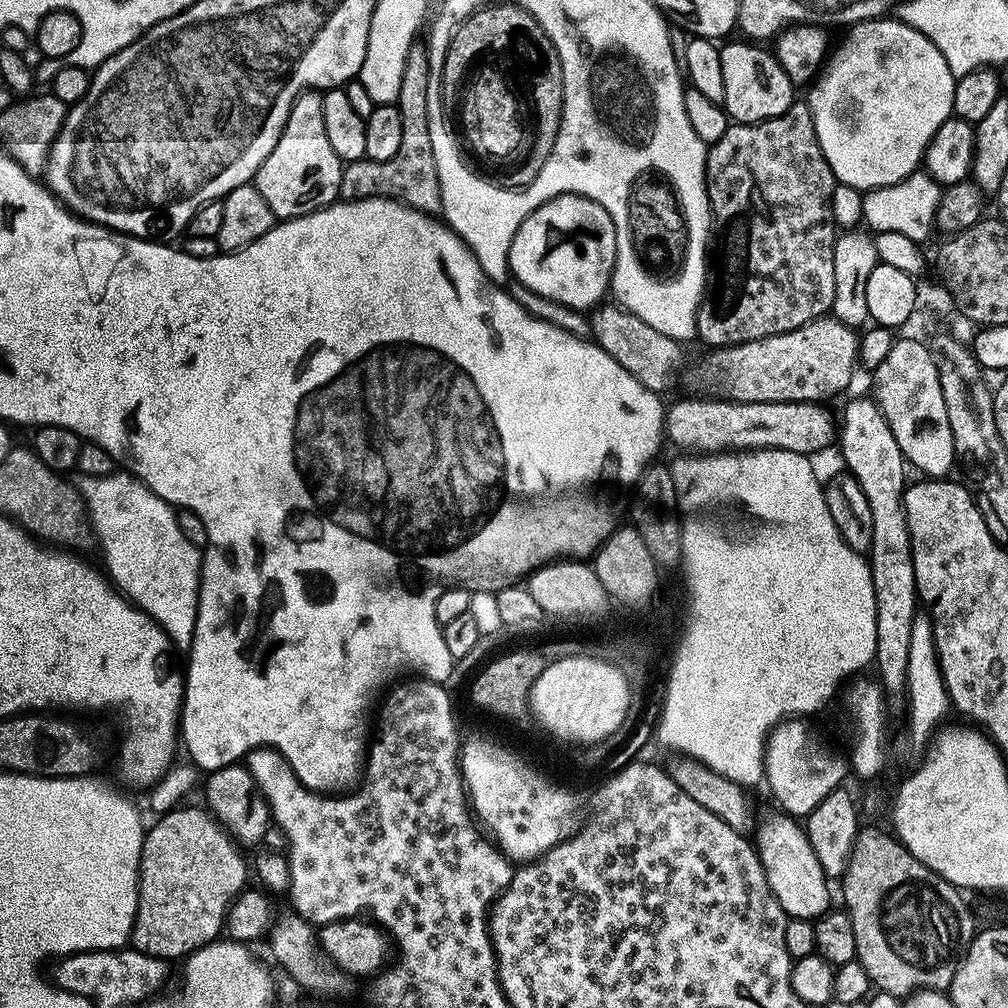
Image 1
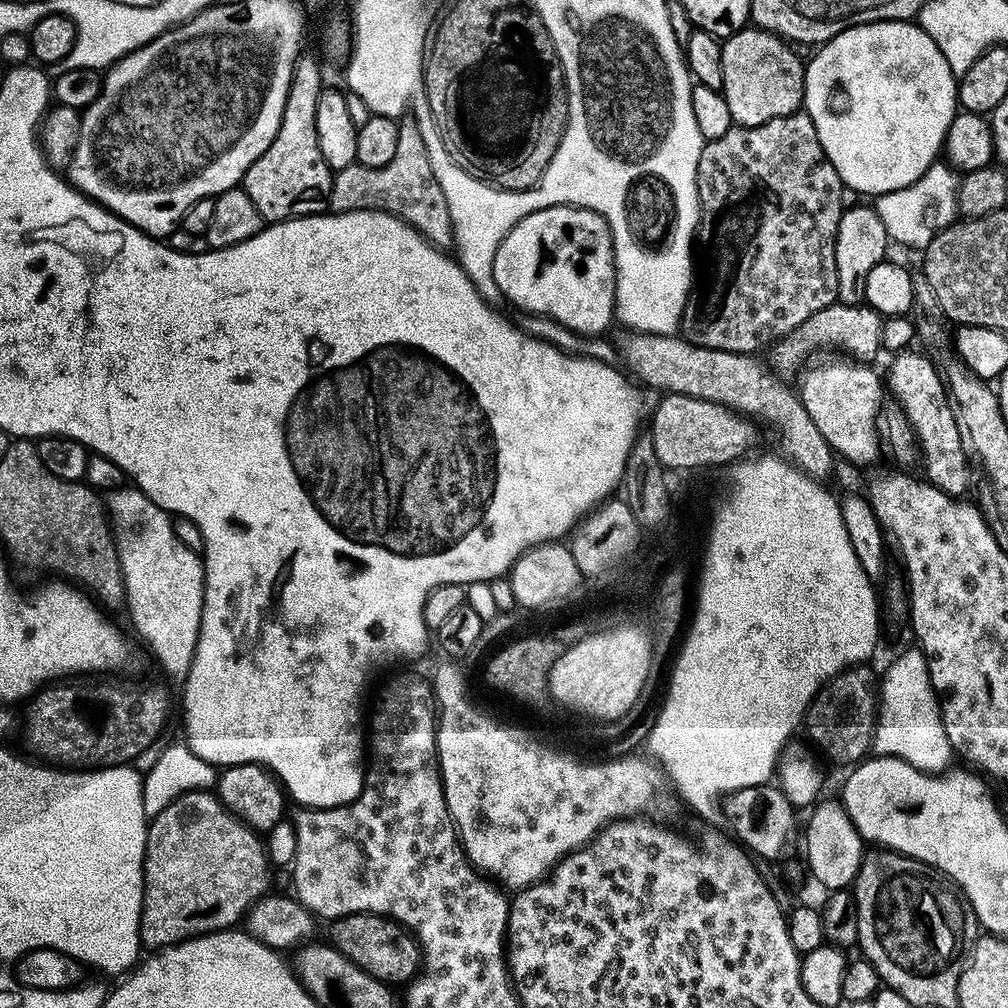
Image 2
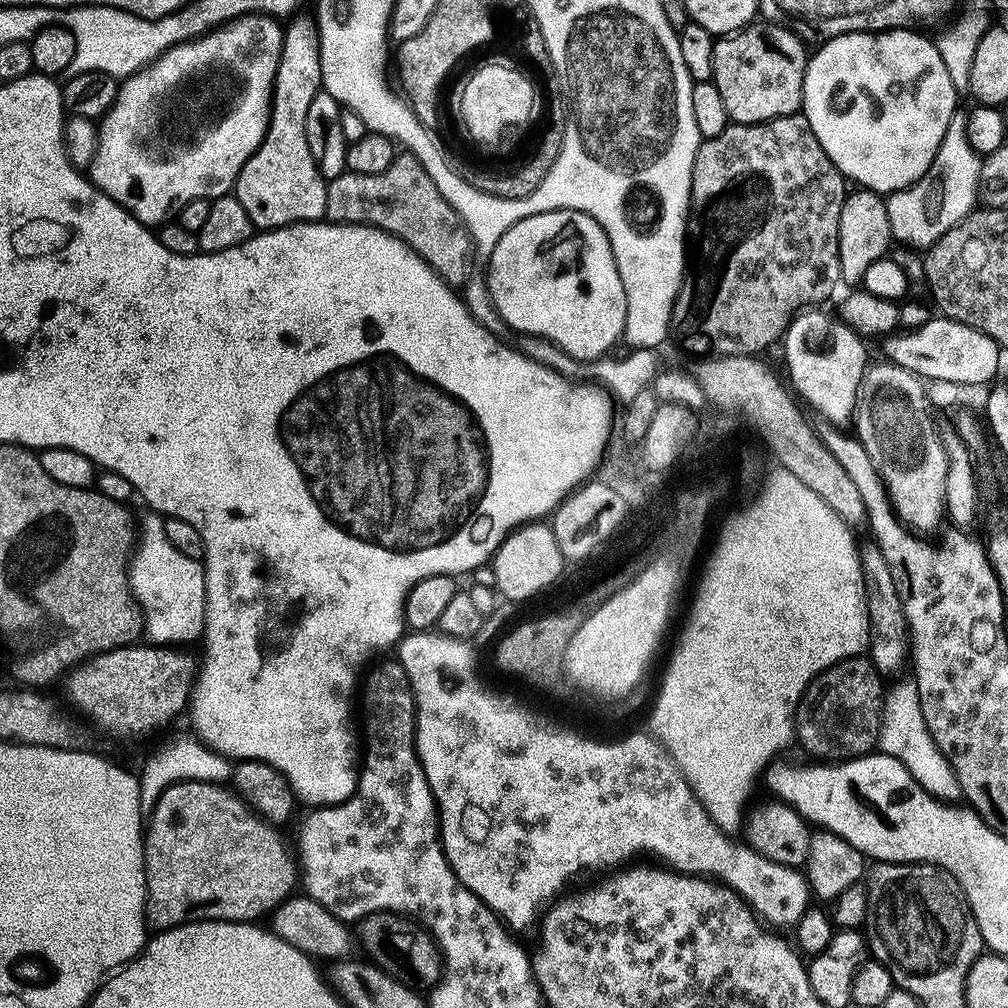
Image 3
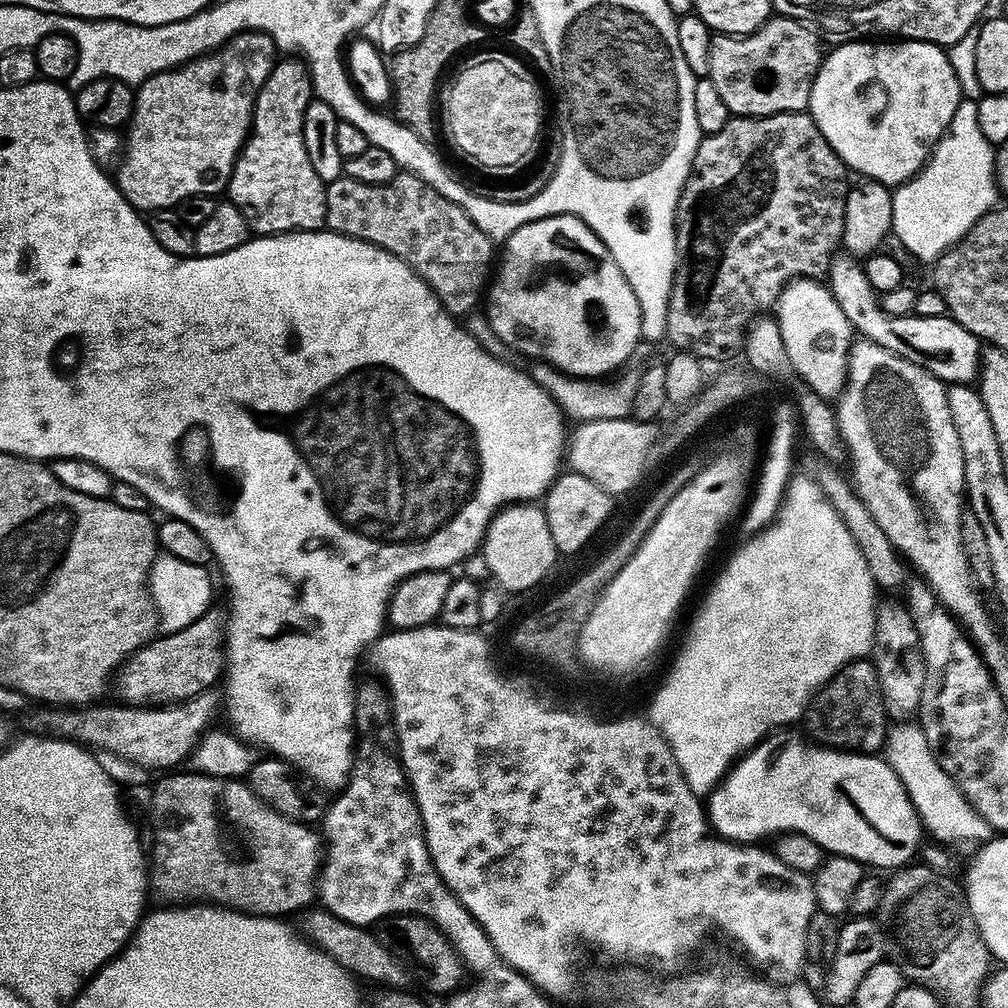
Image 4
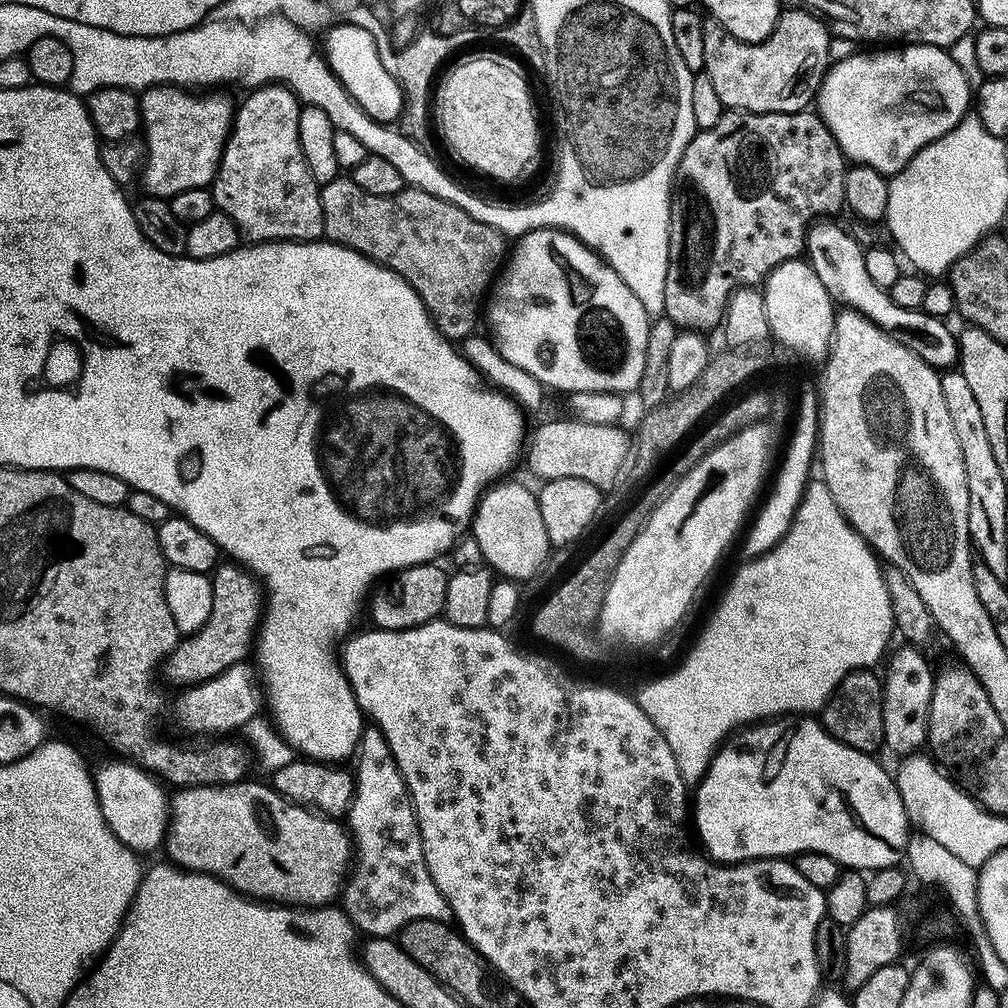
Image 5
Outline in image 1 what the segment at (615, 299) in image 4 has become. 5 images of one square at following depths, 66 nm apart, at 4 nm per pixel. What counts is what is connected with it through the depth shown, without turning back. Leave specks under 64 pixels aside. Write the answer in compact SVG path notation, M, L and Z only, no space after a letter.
M559 196L522 222L507 261L515 283L550 302L588 314L600 308L606 300L604 295L609 295L617 254L614 218L598 202L584 196Z

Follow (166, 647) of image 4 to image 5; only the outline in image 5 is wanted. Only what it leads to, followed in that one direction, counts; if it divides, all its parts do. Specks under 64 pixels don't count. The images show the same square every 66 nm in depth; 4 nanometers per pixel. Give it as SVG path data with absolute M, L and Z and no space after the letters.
M224 562L215 569L211 581L214 595L212 613L206 626L181 639L179 647L165 661L162 670L163 675L166 674L172 683L181 688L212 681L233 665L243 663L251 653L251 644L262 620L262 588L251 572L235 563Z

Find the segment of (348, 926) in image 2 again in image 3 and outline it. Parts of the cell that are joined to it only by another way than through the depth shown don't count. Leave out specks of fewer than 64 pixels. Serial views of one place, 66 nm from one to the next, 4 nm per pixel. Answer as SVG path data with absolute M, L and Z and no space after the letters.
M375 912L359 921L356 936L376 966L419 993L430 992L443 976L443 957L431 933L413 919L394 912Z

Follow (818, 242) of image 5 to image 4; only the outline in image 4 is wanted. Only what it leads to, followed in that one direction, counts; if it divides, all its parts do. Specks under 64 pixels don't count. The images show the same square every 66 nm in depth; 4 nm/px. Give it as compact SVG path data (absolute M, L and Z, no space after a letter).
M837 255L828 275L828 286L853 329L859 335L861 333L867 343L882 346L884 350L914 362L947 385L971 385L977 381L982 366L981 341L949 316L922 318L915 314L886 315L863 267L854 264L857 263L853 257Z

